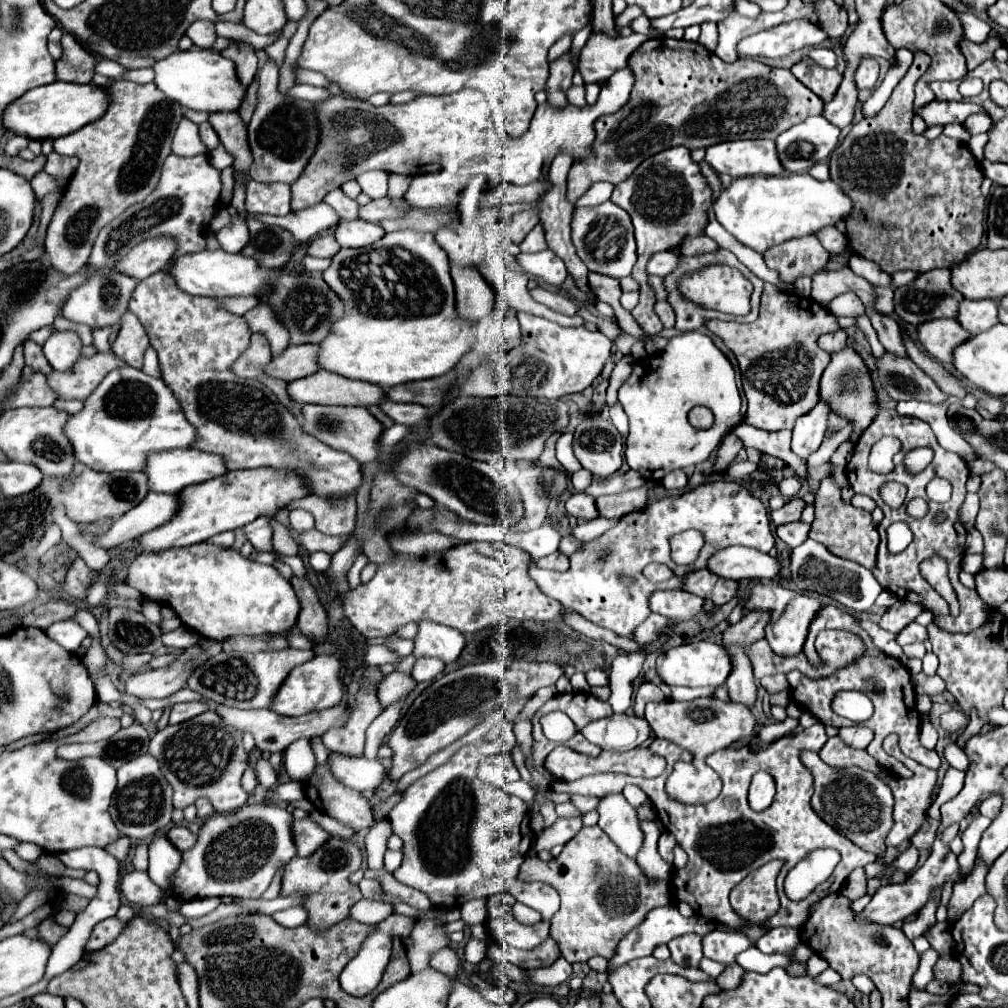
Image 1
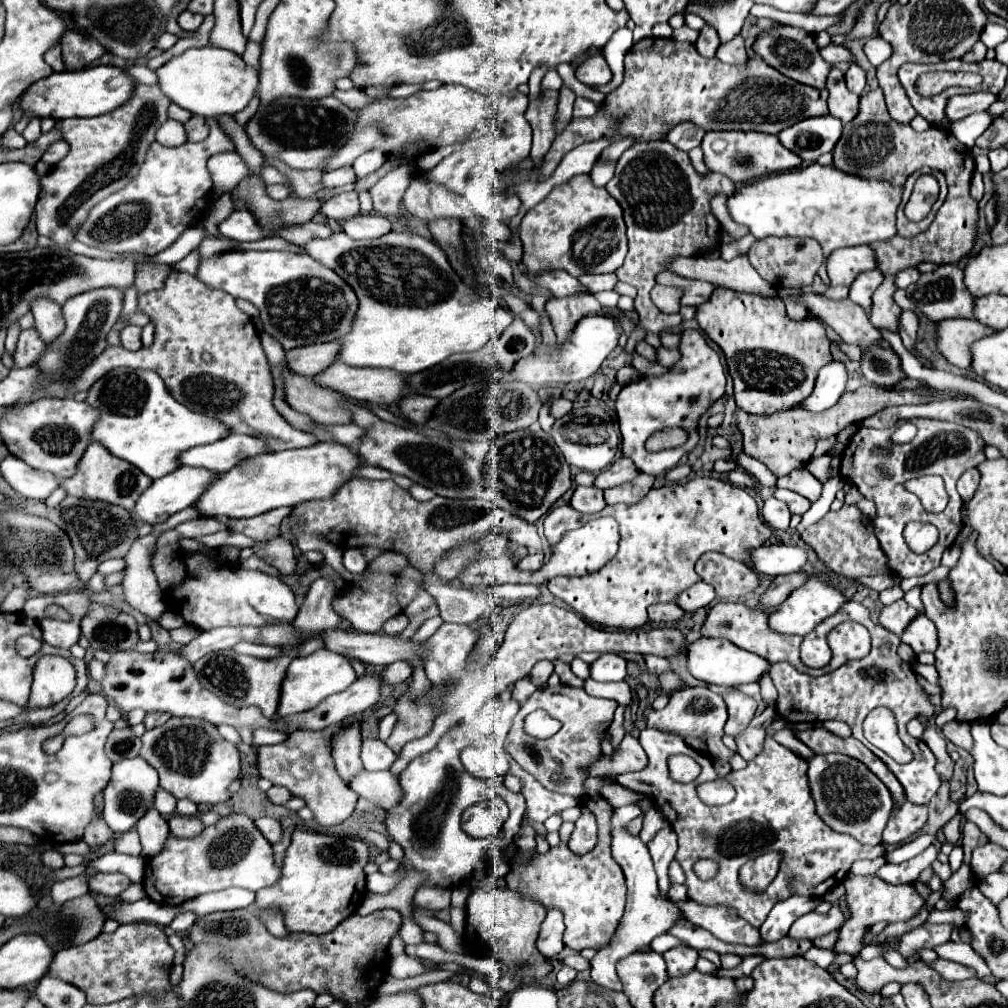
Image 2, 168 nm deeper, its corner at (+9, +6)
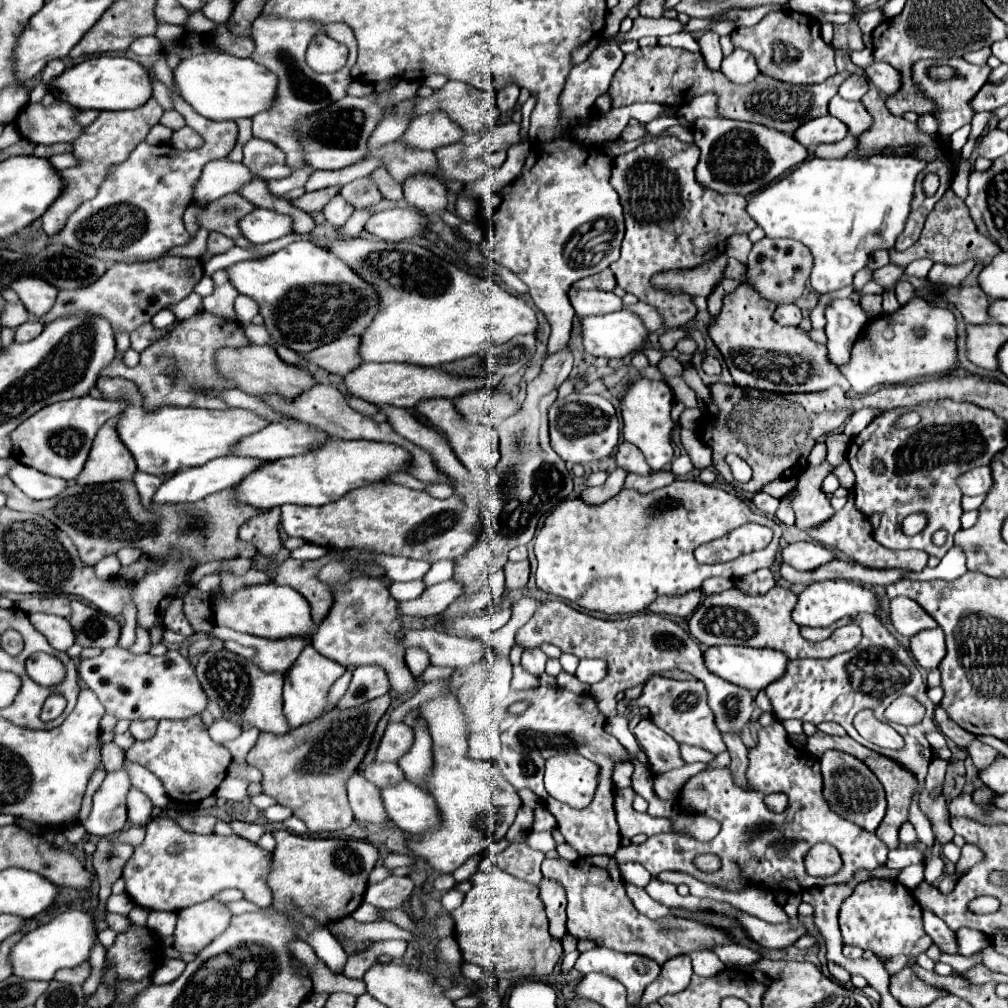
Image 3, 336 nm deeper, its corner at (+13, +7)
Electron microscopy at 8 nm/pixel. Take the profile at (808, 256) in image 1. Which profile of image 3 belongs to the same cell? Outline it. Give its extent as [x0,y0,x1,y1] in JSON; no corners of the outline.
[748,238,812,306]

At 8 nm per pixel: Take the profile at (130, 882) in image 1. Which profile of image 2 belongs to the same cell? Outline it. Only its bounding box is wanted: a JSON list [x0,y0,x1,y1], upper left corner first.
[90,873,130,897]

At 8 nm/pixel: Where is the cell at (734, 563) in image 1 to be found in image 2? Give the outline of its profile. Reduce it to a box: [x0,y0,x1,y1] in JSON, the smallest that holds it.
[752,545,806,577]

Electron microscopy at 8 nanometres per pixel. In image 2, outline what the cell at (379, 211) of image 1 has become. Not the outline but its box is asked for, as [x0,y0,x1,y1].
[320,191,360,221]

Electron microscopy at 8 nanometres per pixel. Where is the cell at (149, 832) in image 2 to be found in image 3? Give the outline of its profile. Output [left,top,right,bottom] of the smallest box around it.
[128,786,152,826]

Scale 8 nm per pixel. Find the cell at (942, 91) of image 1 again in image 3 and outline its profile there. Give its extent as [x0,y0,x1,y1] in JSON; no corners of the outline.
[912,58,990,136]

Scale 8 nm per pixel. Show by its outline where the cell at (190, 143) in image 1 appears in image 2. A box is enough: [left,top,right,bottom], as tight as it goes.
[156,119,188,147]

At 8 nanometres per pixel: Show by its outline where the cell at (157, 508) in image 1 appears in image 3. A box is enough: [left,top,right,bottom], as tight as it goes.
[152,456,266,504]

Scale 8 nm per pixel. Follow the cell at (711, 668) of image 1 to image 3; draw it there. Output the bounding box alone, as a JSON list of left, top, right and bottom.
[704,646,788,692]

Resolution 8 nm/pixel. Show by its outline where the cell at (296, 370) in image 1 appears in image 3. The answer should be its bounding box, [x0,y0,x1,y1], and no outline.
[304,336,362,376]

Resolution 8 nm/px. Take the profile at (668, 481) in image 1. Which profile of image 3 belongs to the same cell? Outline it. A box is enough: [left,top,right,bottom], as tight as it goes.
[672,454,694,478]

